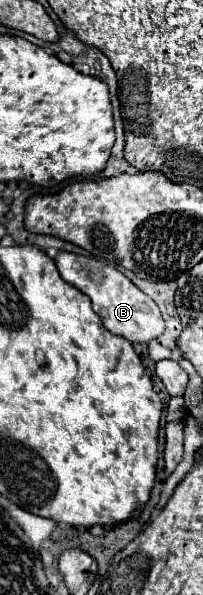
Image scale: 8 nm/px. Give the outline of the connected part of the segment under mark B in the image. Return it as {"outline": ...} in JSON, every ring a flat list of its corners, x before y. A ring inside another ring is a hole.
{"outline":[[65,251,57,253,55,263,61,277,91,299,93,311,101,317,103,327,109,333,127,337,127,341,131,343,149,343,165,331,165,321,159,313,159,307,145,293,141,293,119,269,105,265,93,257,65,253]]}

